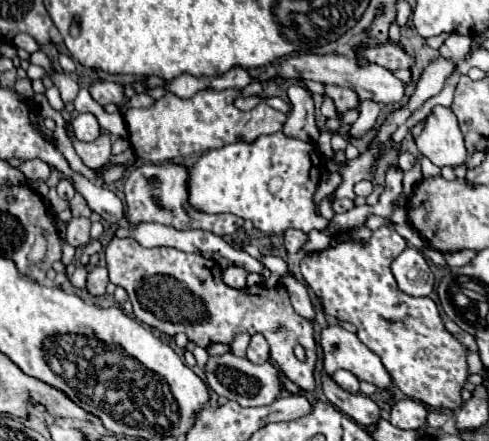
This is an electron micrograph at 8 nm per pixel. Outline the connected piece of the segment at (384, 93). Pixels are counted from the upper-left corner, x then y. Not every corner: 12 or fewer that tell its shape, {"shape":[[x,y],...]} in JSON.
{"shape":[[353,54],[291,56],[273,66],[289,80],[351,86],[359,104],[395,104],[405,84]]}

